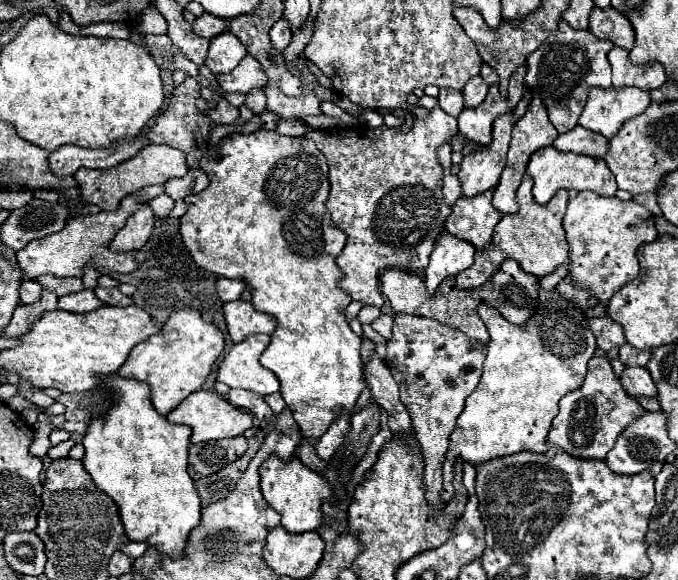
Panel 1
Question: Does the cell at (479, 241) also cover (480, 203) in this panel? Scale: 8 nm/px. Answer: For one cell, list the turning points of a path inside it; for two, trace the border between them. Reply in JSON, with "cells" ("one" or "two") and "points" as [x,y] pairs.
{"cells":"one","points":[[481,241],[483,230]]}

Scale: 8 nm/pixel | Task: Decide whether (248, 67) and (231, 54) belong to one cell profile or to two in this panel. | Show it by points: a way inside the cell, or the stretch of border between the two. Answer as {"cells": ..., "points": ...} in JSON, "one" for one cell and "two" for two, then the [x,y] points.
{"cells":"two","points":[[215,76],[233,71],[247,54]]}

